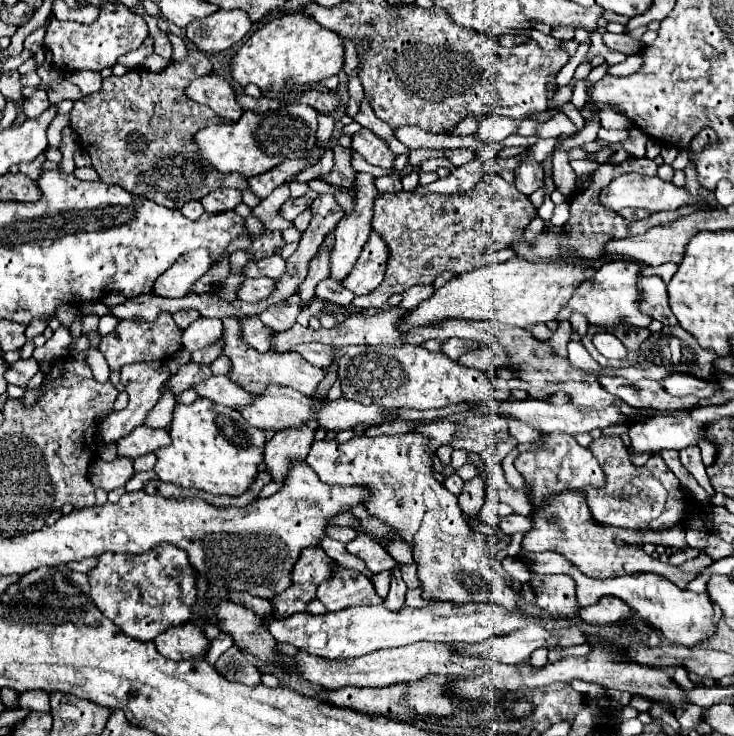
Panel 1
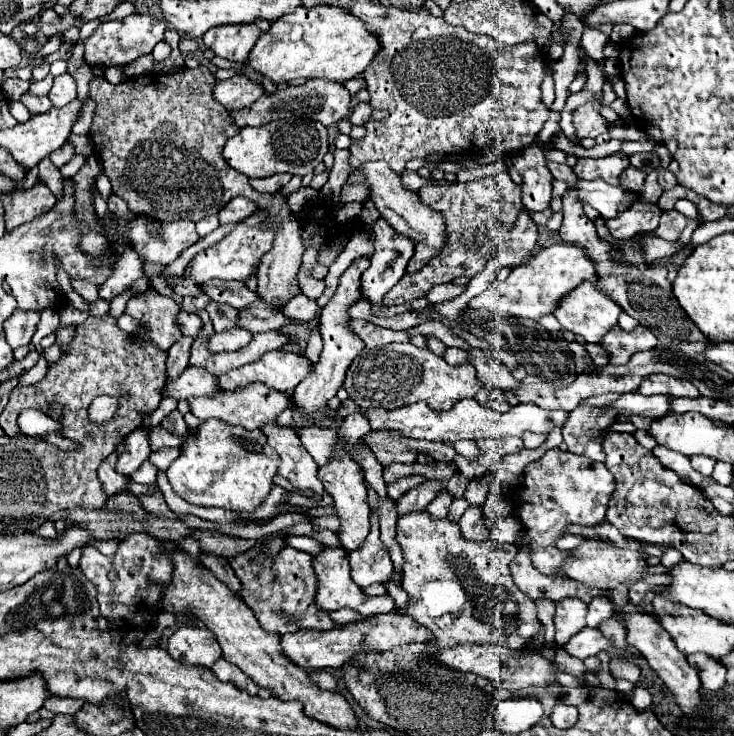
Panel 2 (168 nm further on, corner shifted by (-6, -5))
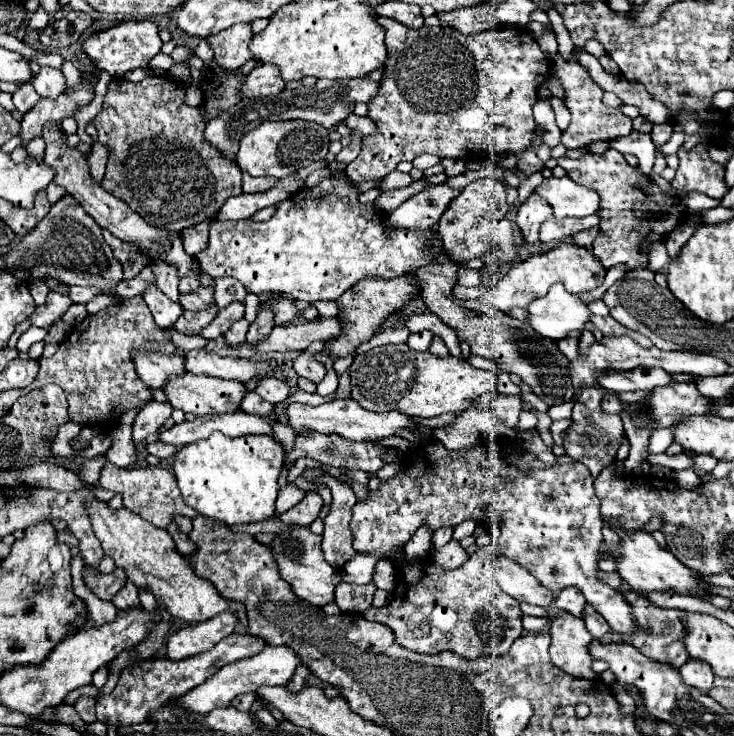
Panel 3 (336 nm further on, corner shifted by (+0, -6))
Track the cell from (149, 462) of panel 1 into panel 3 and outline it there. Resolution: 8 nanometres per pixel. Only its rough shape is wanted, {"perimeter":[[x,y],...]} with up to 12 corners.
{"perimeter":[[147,444],[147,452],[163,460],[177,450],[169,444]]}

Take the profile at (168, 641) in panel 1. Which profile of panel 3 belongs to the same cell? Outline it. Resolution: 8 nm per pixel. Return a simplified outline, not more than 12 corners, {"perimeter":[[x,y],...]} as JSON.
{"perimeter":[[235,616],[189,624],[167,638],[165,654],[179,662],[207,652],[233,634]]}

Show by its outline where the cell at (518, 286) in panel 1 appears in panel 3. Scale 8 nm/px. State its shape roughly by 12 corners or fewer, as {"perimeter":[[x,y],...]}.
{"perimeter":[[561,242],[515,264],[481,294],[497,310],[525,308],[561,282],[581,294],[605,268]]}

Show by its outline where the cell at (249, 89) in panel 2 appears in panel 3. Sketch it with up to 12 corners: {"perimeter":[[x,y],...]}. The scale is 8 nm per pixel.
{"perimeter":[[259,64],[243,80],[241,98],[273,96],[285,82],[271,64]]}

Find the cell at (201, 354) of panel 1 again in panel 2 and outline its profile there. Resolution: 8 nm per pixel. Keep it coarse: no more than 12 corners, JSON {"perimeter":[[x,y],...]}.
{"perimeter":[[233,327],[215,333],[211,353],[237,351],[251,341],[251,331]]}

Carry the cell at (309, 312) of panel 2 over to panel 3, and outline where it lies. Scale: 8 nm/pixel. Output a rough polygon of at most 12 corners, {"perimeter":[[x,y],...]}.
{"perimeter":[[293,298],[275,302],[275,322],[289,324],[299,318]]}

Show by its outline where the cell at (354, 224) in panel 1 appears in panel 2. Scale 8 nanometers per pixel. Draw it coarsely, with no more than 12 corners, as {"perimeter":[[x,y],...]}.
{"perimeter":[[367,257],[341,275],[321,309],[323,351],[293,403],[313,421],[329,415],[363,339],[349,327],[349,307],[363,299]]}

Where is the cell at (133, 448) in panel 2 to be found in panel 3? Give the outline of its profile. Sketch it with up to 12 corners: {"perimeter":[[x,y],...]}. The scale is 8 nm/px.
{"perimeter":[[151,400],[133,422],[133,444],[145,442],[173,408]]}

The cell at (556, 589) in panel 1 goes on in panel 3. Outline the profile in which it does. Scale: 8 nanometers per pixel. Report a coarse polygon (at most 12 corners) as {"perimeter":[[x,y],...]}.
{"perimeter":[[559,612],[551,662],[575,678],[597,678],[583,620]]}

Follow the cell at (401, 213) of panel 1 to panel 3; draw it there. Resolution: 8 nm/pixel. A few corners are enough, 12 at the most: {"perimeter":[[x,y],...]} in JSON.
{"perimeter":[[465,186],[439,220],[445,252],[463,264],[491,250],[507,188]]}

